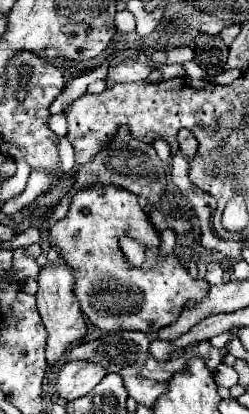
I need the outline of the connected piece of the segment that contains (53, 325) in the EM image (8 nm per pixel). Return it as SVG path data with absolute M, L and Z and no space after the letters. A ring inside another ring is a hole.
M58 257L56 263L48 263L46 267L40 269L38 273L38 293L36 293L36 303L38 311L42 317L42 323L48 331L48 341L46 341L46 361L48 365L56 365L62 357L62 353L72 345L78 343L84 333L86 333L86 321L80 311L80 303L74 295L74 271L70 265L64 263L62 257Z

